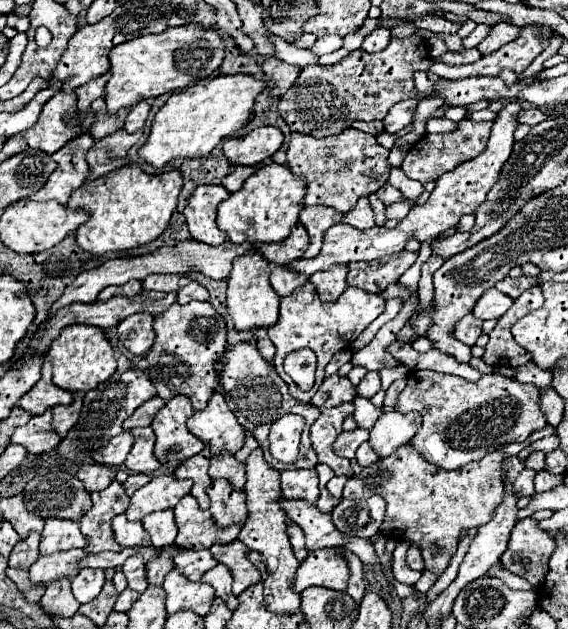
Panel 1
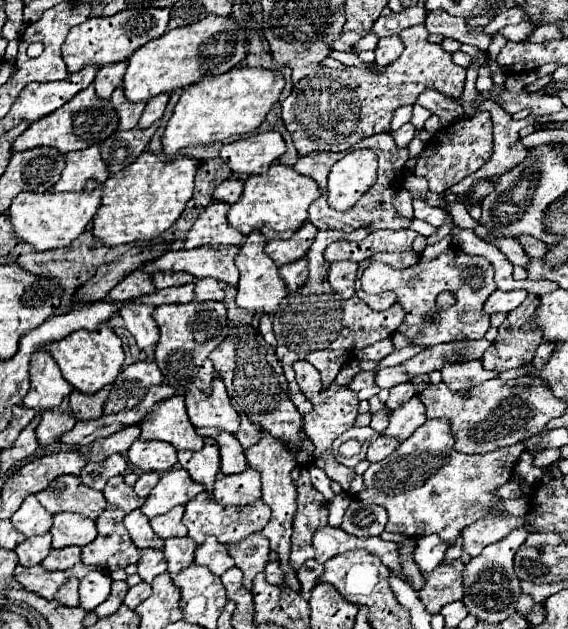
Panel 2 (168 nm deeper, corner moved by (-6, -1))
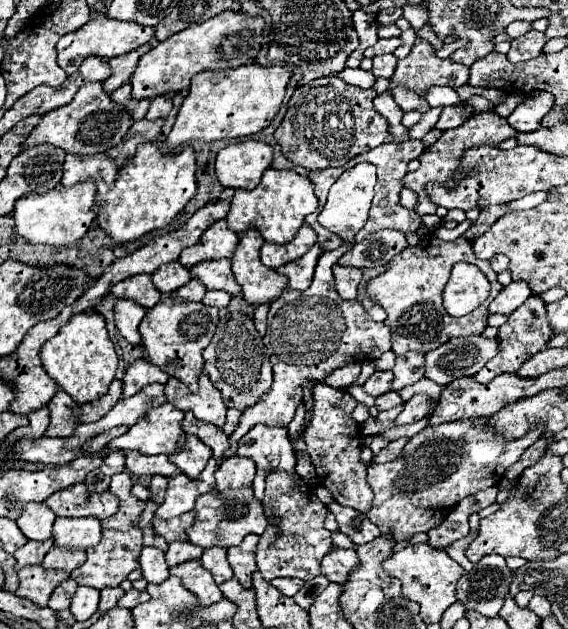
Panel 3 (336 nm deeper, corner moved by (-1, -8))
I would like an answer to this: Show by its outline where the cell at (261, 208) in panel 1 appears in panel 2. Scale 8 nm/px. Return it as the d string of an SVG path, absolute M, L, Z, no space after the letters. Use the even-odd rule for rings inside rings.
M272 162L270 170L264 174L254 174L244 182L244 192L236 204L232 204L228 212L228 224L248 236L258 230L268 240L272 238L290 238L306 220L308 206L320 196L318 184L298 174L292 166L284 166L280 162Z

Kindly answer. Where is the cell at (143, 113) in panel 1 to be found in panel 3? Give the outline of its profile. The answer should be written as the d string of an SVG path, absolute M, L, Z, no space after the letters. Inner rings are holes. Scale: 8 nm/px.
M159 95L159 97L155 97L155 99L151 101L151 107L149 107L149 111L147 111L147 119L155 121L155 119L159 119L159 117L167 117L169 111L171 111L171 107L173 107L171 95Z

